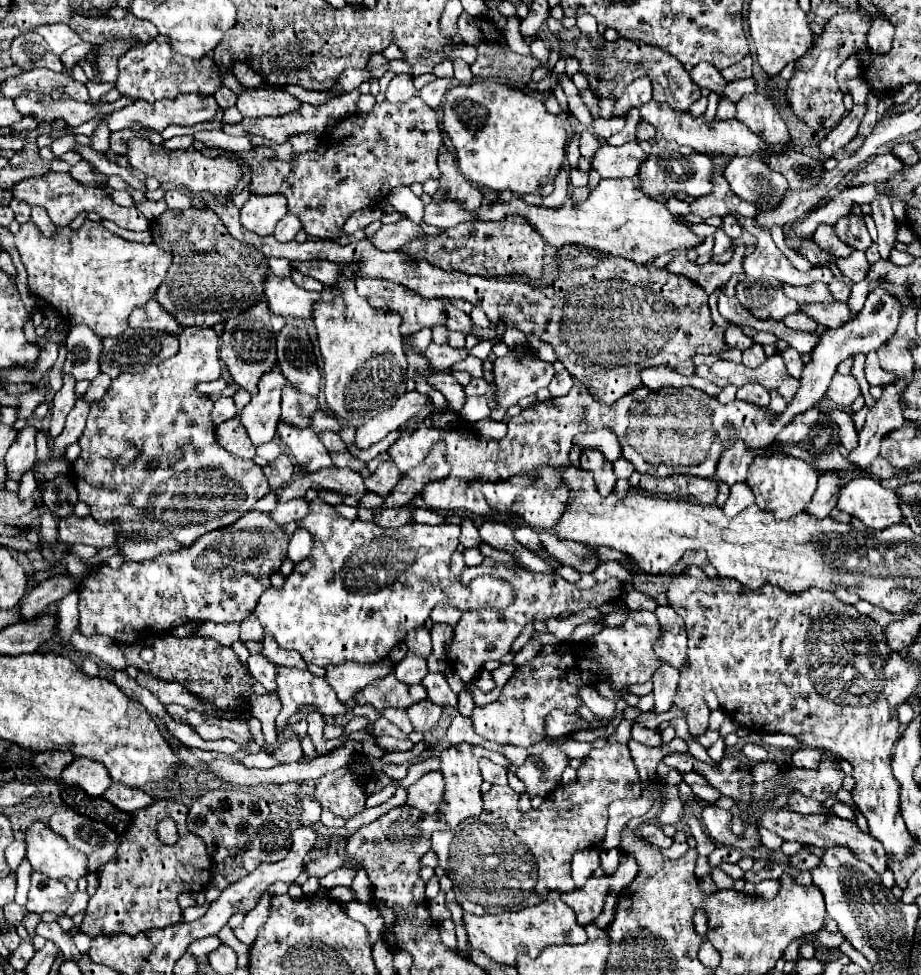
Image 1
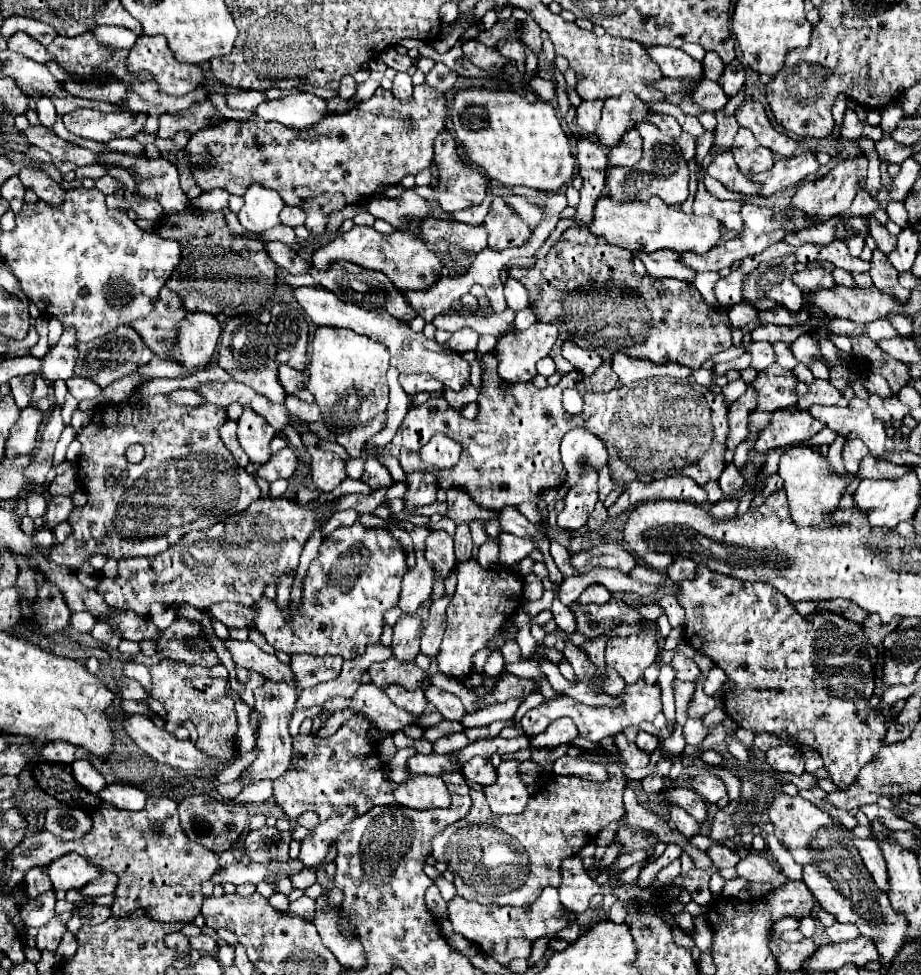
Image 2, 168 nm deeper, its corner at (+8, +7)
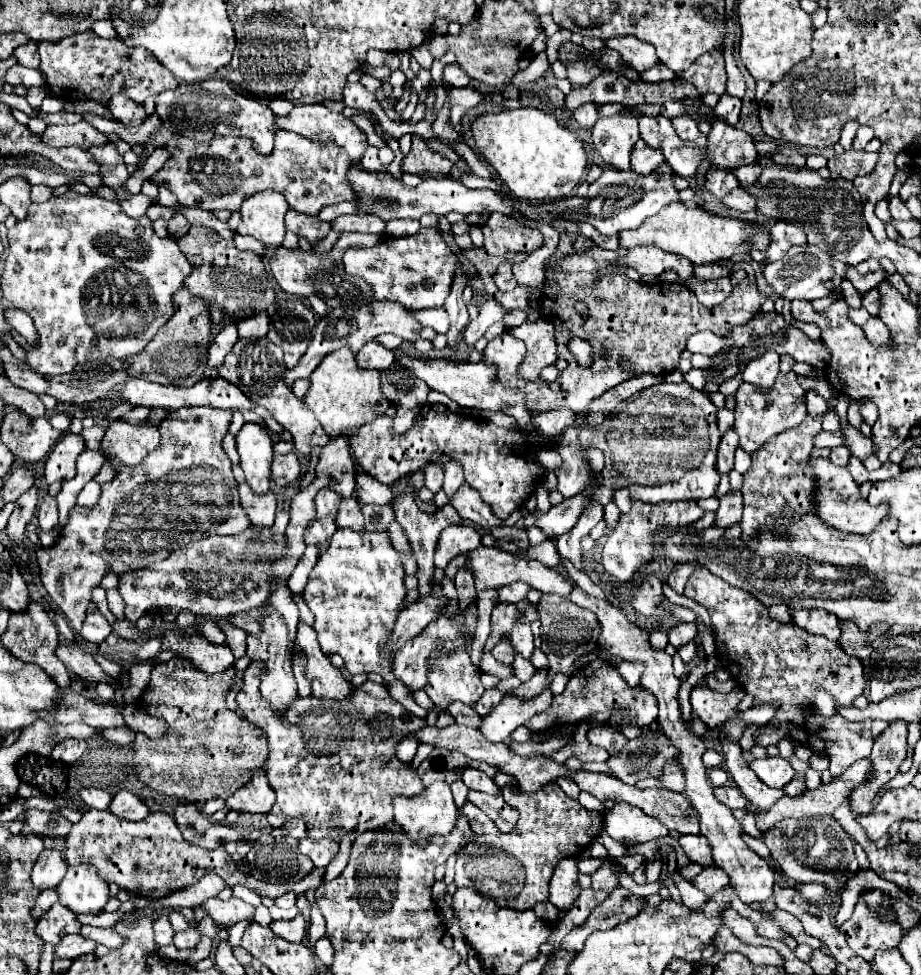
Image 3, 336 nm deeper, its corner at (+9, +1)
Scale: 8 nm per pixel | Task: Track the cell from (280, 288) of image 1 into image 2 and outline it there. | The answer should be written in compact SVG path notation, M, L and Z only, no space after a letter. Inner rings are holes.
M287 286L287 288L291 292L291 296L297 300L297 304L305 310L305 314L313 320L313 324L345 326L345 328L355 330L357 334L365 334L369 338L385 342L391 352L391 366L395 366L401 374L427 372L427 374L439 378L451 390L461 390L469 382L469 364L459 354L453 354L445 346L439 346L435 340L425 338L423 332L413 332L407 322L401 322L387 312L385 314L371 312L371 310L365 310L351 302L345 302L335 292L325 290L325 288L315 288L315 286Z

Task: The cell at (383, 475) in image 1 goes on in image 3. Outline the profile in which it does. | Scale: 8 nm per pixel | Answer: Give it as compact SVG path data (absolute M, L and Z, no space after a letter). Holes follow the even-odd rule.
M370 474L356 476L356 500L360 506L366 504L388 504L392 500L392 490L386 484L380 484Z

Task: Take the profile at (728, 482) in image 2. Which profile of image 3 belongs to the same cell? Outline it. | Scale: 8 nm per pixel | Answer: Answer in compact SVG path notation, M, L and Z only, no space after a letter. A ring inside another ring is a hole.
M730 490L724 498L720 498L720 508L716 510L716 520L712 526L730 528L736 526L742 518L742 492Z

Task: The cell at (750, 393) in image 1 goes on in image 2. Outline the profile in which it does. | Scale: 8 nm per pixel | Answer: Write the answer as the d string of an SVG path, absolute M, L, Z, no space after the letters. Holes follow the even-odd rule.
M749 384L747 392L735 400L729 408L729 436L727 436L727 448L735 448L739 442L747 438L747 422L749 422L749 412L755 408L755 390Z

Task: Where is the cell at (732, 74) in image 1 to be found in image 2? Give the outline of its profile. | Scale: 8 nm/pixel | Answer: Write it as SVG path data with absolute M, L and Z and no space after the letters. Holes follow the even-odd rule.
M735 58L731 64L725 66L725 74L719 78L719 84L723 86L723 90L725 90L727 94L735 96L735 94L741 90L743 82L745 82L745 68L743 68L743 64Z

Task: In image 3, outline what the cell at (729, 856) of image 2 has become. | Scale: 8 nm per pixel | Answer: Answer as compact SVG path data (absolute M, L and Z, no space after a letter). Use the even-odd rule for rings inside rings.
M714 866L714 868L704 868L692 882L700 892L704 892L706 898L710 898L714 892L722 890L728 886L728 876L722 868Z

